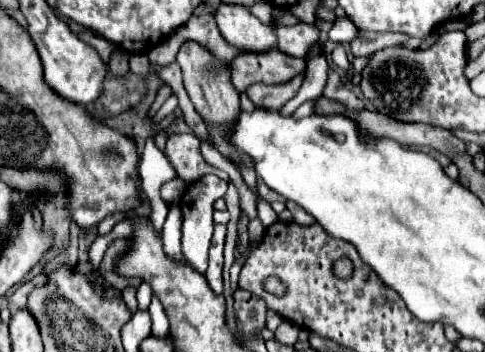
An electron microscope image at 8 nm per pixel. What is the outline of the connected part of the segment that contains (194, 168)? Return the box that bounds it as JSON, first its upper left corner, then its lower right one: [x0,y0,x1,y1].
[163,134,229,182]

